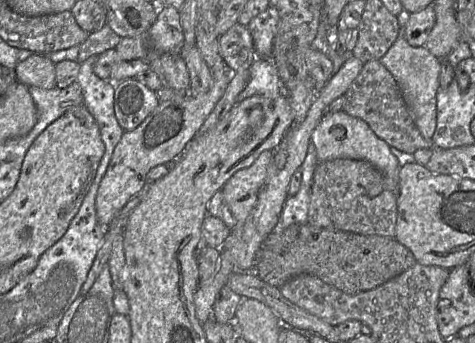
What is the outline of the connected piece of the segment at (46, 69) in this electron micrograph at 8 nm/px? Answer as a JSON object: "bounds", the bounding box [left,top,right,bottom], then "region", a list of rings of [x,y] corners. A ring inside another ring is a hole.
{"bounds":[16,54,56,89],"region":[[[33,54],[18,62],[16,78],[28,87],[52,89],[56,86],[55,64],[46,55]]]}

